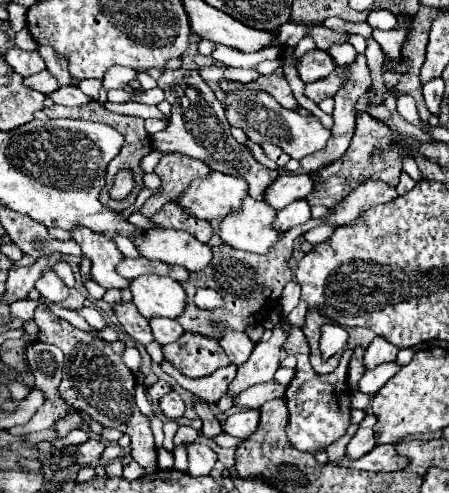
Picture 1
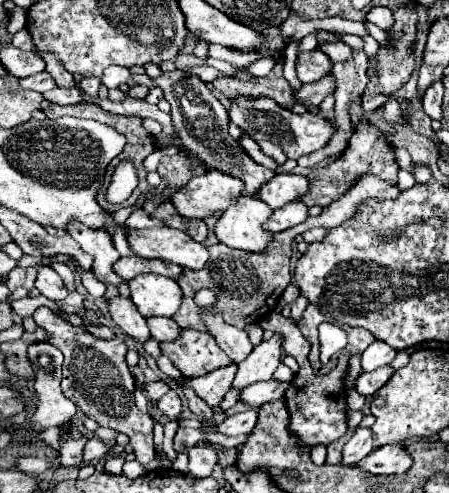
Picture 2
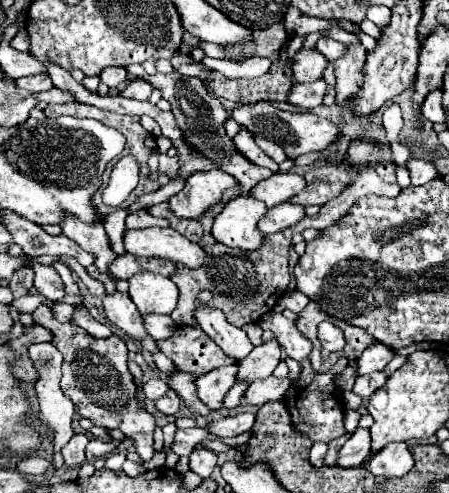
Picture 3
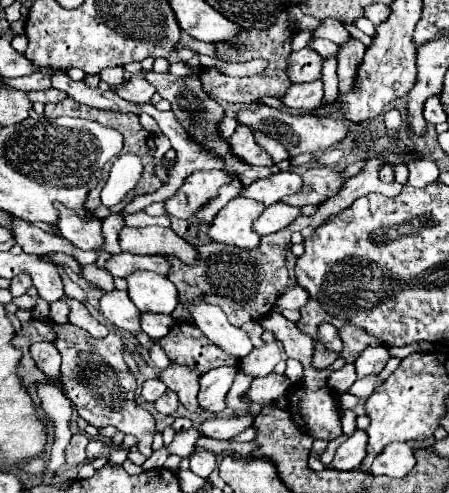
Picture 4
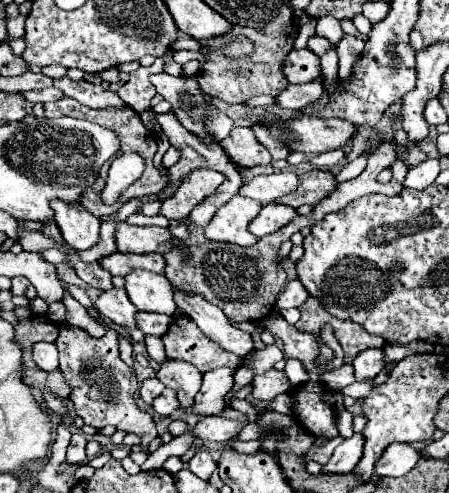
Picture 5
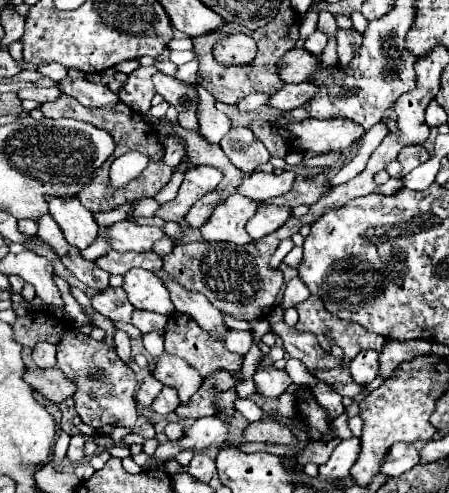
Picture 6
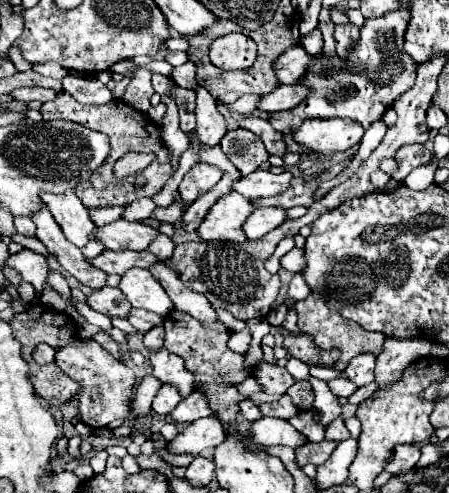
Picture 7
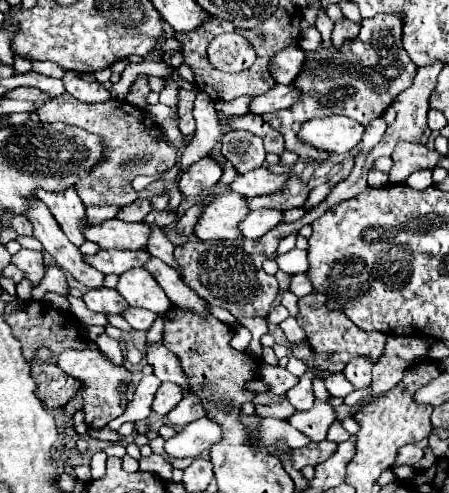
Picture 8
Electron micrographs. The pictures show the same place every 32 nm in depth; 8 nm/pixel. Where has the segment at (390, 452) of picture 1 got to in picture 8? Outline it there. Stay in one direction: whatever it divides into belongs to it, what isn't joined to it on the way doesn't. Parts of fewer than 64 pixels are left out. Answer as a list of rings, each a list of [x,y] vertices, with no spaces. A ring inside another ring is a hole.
[[[406,444],[406,446],[402,446],[402,448],[398,450],[396,462],[394,462],[394,466],[392,466],[390,470],[394,470],[394,468],[400,466],[400,464],[416,464],[422,456],[424,456],[424,450],[422,450],[420,444]]]

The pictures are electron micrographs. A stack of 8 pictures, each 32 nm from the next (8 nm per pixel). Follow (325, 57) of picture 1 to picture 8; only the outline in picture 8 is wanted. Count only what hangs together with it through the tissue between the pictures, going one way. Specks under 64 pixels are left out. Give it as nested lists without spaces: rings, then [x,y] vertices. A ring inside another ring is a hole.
[[[288,46],[272,58],[272,72],[278,84],[294,84],[296,76],[306,64],[304,50],[300,46]]]

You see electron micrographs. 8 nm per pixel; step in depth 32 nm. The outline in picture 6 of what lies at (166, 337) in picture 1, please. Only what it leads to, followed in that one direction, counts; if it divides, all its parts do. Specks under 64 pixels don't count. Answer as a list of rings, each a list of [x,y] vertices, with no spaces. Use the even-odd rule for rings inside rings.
[[[136,310],[132,314],[132,324],[142,332],[164,332],[166,324],[168,324],[168,316],[164,314],[156,314],[156,312],[144,312],[144,310]]]

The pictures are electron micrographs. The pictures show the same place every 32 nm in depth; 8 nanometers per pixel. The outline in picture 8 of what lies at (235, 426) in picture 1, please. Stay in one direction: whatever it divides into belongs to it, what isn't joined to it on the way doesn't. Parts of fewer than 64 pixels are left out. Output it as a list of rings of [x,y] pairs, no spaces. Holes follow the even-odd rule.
[[[200,418],[178,430],[174,438],[166,440],[164,450],[174,458],[184,458],[184,456],[198,458],[204,450],[212,448],[220,440],[222,440],[222,428],[210,418],[208,420]]]

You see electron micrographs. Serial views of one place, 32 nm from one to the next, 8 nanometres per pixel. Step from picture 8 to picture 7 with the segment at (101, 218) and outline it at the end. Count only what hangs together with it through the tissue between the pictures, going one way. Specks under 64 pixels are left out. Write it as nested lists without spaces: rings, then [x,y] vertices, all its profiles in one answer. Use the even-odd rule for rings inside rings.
[[[102,208],[102,210],[92,210],[92,220],[96,220],[98,226],[106,226],[106,224],[112,224],[116,220],[122,220],[122,214],[124,214],[126,208]]]

